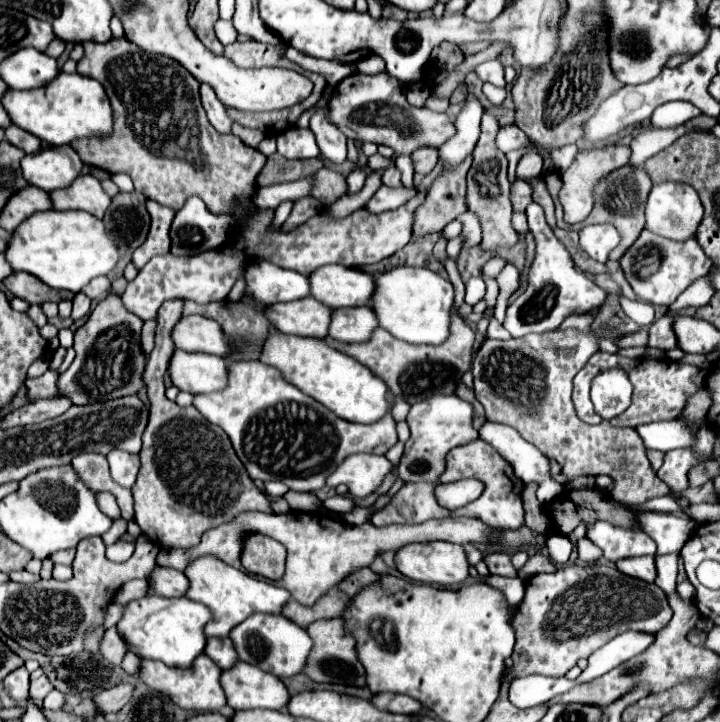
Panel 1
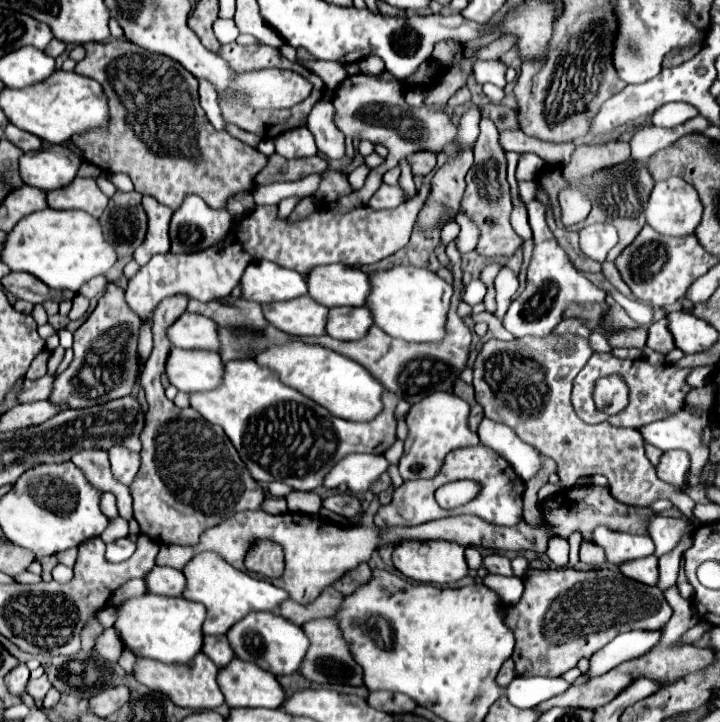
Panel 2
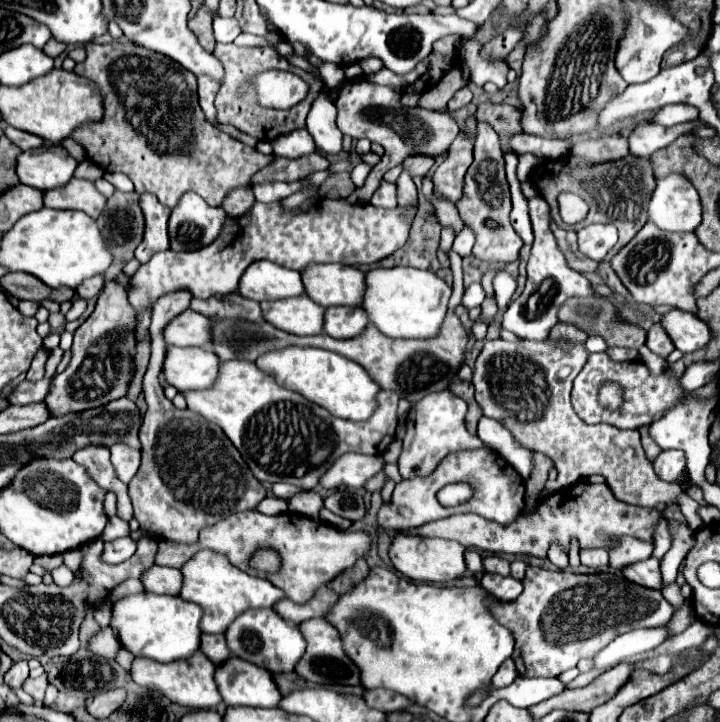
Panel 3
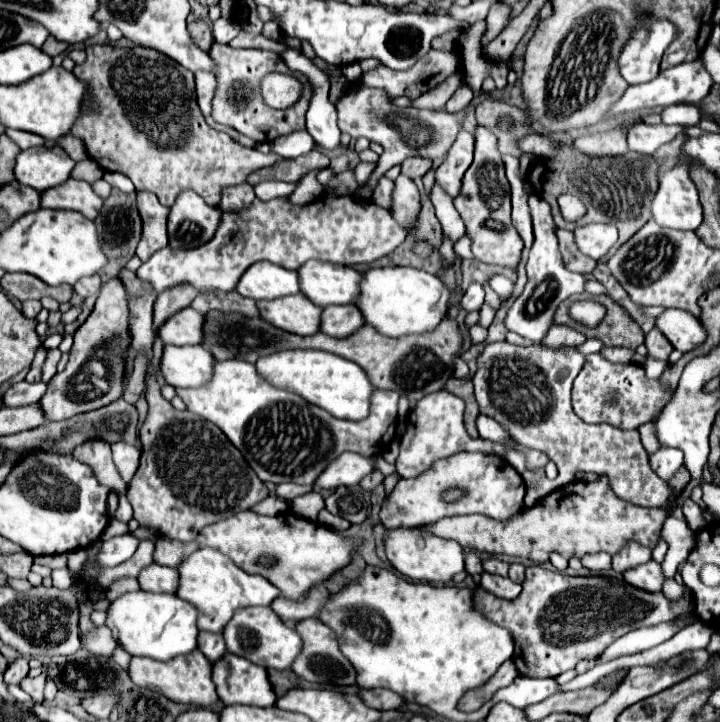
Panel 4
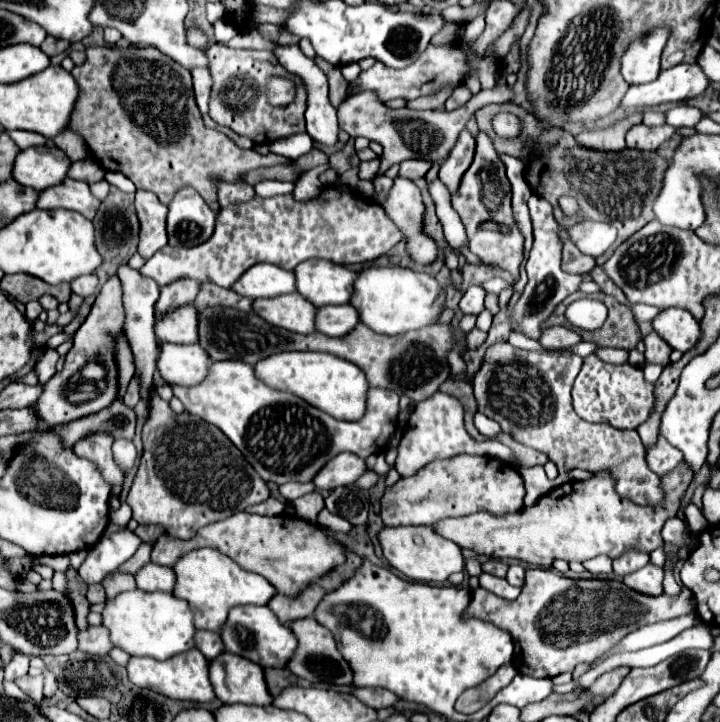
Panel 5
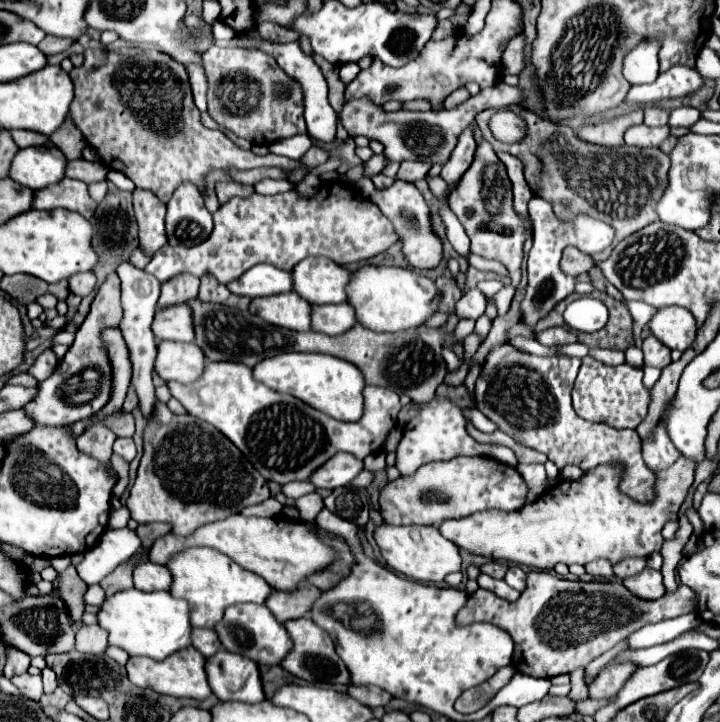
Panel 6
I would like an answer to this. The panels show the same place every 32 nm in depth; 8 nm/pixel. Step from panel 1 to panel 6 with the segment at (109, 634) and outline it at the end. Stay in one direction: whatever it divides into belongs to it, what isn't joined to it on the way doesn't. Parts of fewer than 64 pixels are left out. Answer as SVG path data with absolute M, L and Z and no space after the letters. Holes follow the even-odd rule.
M84 626L76 630L76 650L88 654L104 654L108 648L108 632L100 626Z

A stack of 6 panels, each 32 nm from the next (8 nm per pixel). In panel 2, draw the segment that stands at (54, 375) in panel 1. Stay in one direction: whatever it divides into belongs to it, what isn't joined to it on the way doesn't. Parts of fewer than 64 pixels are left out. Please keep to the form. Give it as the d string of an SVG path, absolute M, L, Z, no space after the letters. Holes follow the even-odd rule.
M44 374L38 380L24 380L24 388L20 394L20 402L36 402L36 400L46 400L52 394L54 386L54 374Z

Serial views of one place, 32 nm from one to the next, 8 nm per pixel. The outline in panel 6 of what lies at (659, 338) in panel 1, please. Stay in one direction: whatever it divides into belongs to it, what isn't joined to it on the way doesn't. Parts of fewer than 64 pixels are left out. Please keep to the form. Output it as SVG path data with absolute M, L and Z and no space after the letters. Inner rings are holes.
M652 334L644 340L642 352L644 352L644 366L664 368L670 364L670 348L660 344L660 340L656 340Z

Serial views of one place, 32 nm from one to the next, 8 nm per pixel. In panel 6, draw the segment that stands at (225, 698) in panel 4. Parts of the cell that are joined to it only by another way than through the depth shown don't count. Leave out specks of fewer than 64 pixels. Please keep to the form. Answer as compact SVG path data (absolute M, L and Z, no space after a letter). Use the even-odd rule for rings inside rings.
M220 650L208 658L206 668L212 692L222 702L258 704L266 700L260 668L246 656L232 656L232 652Z

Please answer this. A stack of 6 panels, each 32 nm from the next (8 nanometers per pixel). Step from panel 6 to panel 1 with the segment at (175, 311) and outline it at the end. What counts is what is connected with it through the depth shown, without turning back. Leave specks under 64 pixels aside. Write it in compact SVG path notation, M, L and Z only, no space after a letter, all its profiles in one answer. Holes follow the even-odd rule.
M204 316L182 318L172 332L172 340L176 348L184 352L206 352L216 356L228 354L224 330L220 328L220 324Z

